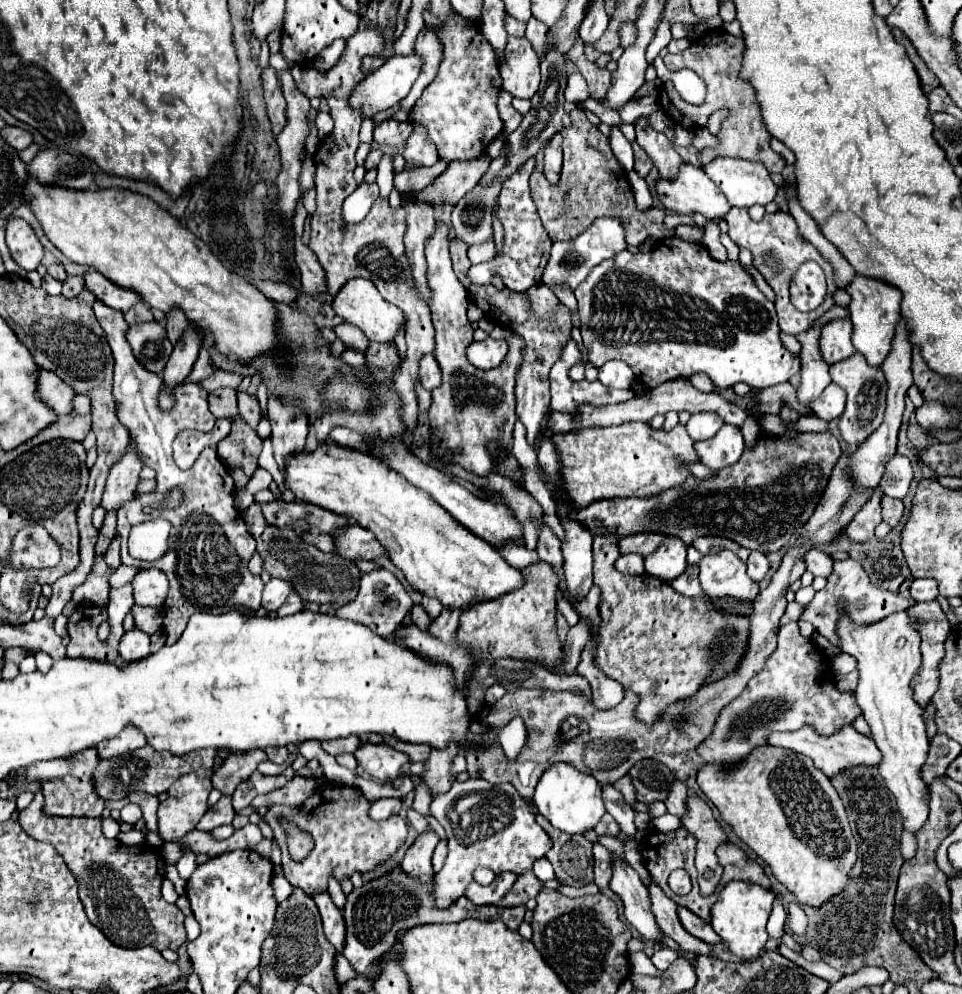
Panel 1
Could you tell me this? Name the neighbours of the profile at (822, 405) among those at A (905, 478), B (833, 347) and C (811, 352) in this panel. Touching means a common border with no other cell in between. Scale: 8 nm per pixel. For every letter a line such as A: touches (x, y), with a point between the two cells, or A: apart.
A: apart
B: apart
C: touches (818, 395)

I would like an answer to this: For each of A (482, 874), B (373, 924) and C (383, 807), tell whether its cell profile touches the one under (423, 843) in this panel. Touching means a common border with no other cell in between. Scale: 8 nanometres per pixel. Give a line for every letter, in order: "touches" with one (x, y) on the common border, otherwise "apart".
A: apart
B: touches (414, 877)
C: apart

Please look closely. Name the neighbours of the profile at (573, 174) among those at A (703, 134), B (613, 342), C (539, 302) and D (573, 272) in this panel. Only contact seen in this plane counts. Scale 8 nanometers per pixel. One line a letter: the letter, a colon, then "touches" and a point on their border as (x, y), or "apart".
A: apart
B: touches (664, 237)
C: apart
D: touches (593, 222)

